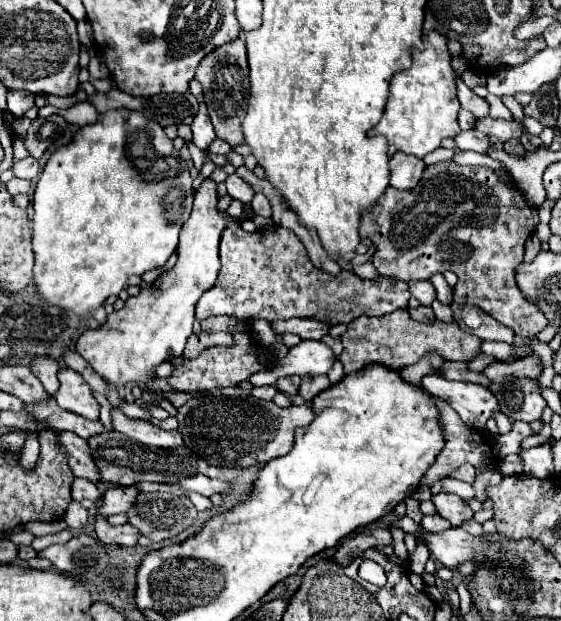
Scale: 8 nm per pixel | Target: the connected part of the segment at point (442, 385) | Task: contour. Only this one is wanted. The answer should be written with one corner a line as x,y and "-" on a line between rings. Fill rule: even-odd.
426,374
422,376
422,388
432,396
444,398
474,430
482,430
492,412
498,410
496,396
480,384
452,382
440,374

